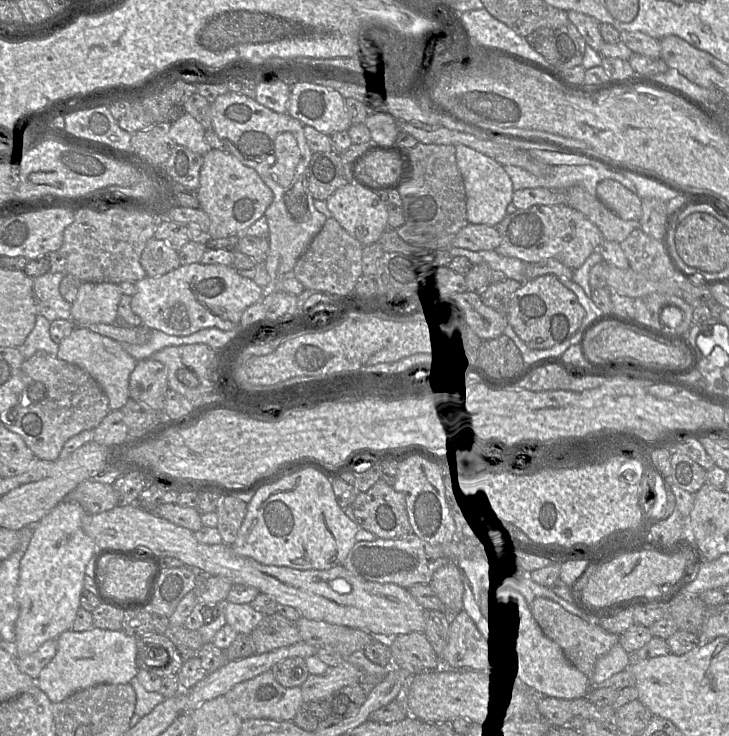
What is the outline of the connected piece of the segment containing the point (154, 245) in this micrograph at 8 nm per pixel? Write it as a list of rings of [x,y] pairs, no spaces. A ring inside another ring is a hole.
[[[151,238],[140,256],[147,277],[160,277],[180,267],[178,252],[164,240]]]

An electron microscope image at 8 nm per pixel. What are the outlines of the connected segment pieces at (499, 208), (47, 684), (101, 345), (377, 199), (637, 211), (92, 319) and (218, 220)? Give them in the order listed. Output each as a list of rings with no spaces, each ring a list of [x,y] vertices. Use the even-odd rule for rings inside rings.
[[[463,144],[455,145],[455,158],[465,187],[467,222],[470,224],[484,224],[495,227],[507,215],[507,206],[512,201],[514,189],[509,175],[500,163]]]
[[[93,627],[75,632],[67,630],[57,637],[55,657],[42,669],[37,686],[45,692],[52,703],[61,702],[76,691],[101,684],[126,684],[139,669],[135,662],[137,639],[123,631]]]
[[[75,327],[60,342],[56,357],[88,372],[108,397],[110,410],[122,409],[130,399],[129,380],[131,373],[137,365],[137,360],[130,356],[119,342],[92,332],[87,328]]]
[[[355,180],[337,189],[326,200],[326,204],[339,225],[363,246],[378,242],[388,229],[389,211],[382,194],[370,191]]]
[[[616,180],[600,181],[596,187],[596,197],[624,220],[641,219],[642,199]]]
[[[82,282],[71,304],[75,324],[113,324],[122,293],[118,284]]]
[[[211,149],[203,156],[197,198],[200,208],[210,219],[208,237],[223,238],[242,235],[265,214],[274,195],[253,168],[245,166],[230,152]]]

